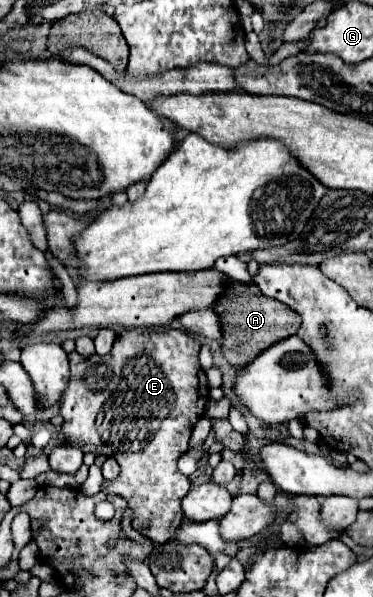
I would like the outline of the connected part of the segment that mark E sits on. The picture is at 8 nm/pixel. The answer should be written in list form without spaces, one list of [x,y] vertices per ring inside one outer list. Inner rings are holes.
[[[123,330],[107,356],[83,358],[77,352],[69,354],[71,382],[61,398],[61,416],[65,420],[61,432],[69,444],[85,452],[113,456],[119,462],[119,478],[103,486],[103,492],[123,496],[133,510],[131,526],[159,544],[171,540],[183,520],[181,500],[191,490],[191,482],[177,470],[177,460],[189,450],[193,428],[209,406],[209,386],[199,364],[199,348],[201,344],[183,330],[161,330],[151,332],[151,336],[141,330]]]

